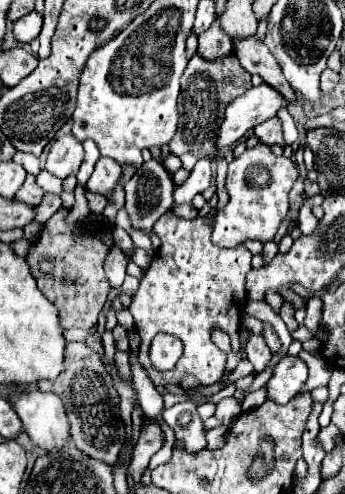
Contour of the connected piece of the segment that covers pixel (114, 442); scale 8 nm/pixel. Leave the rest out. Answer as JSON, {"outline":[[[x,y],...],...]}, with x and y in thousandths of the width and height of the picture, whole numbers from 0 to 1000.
{"outline":[[[243,692],[197,694],[180,761],[168,761],[168,769],[157,773],[116,769],[110,785],[128,794],[145,789],[180,806],[191,822],[191,842],[203,850],[203,883],[214,887],[226,911],[319,943],[342,931],[354,903],[365,895],[365,862],[342,842],[342,794],[290,721],[261,700],[249,700]]]}

